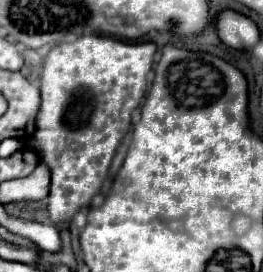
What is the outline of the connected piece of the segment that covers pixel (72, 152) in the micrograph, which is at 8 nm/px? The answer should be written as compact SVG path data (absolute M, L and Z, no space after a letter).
M89 34L75 42L63 42L49 50L43 74L41 74L41 108L37 114L37 130L33 134L41 160L51 170L51 192L47 198L47 214L53 224L69 222L73 210L89 206L91 198L99 192L107 178L115 150L129 130L131 112L139 106L145 86L147 72L153 66L155 44L153 42L121 42L111 36Z

